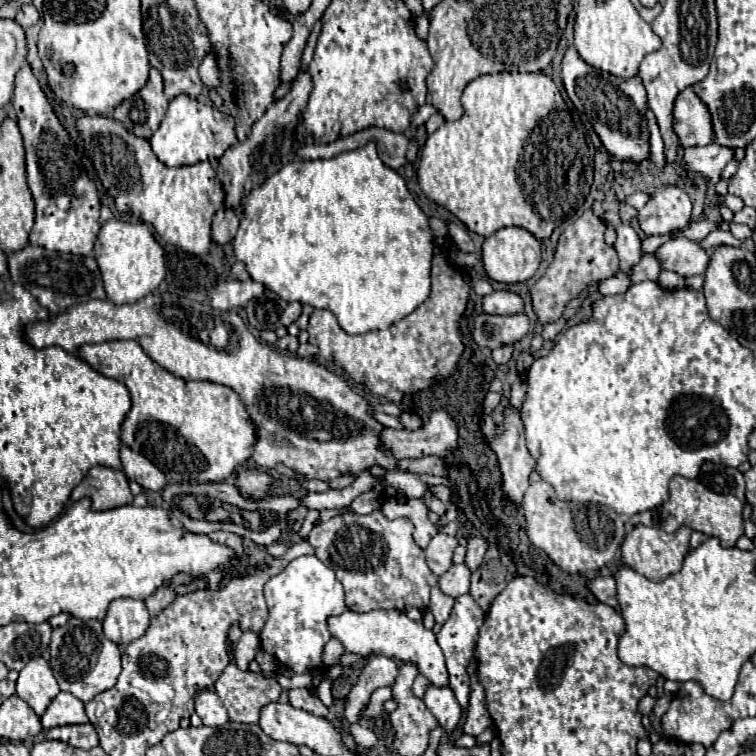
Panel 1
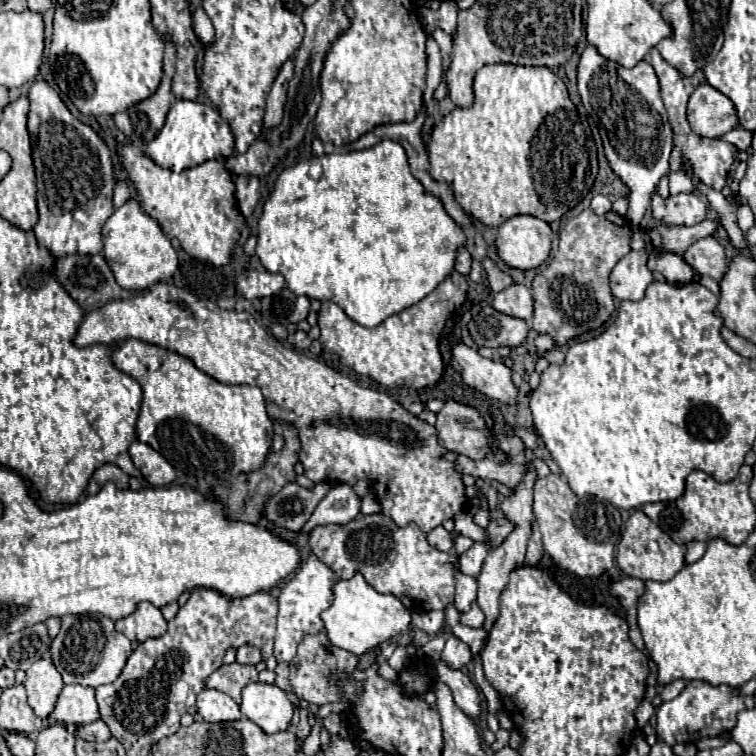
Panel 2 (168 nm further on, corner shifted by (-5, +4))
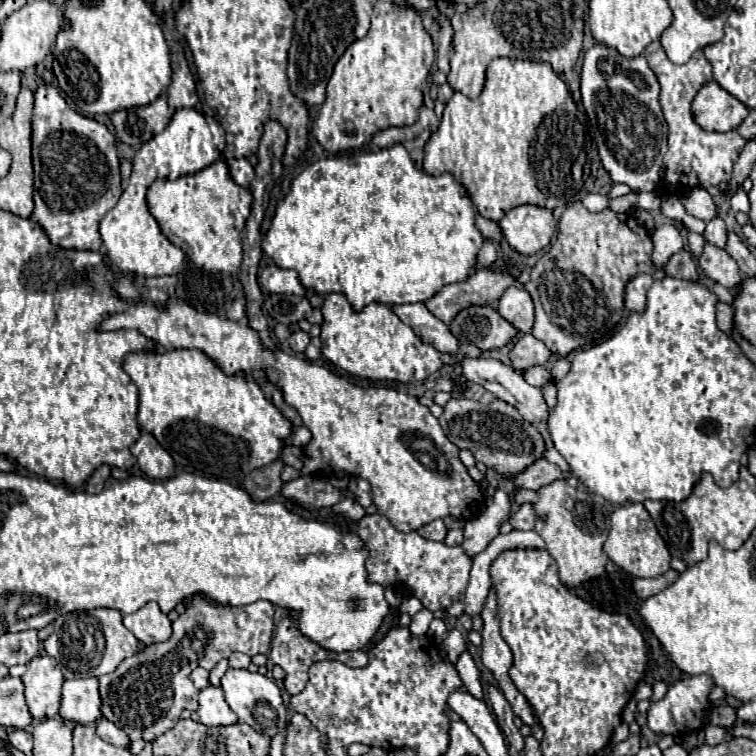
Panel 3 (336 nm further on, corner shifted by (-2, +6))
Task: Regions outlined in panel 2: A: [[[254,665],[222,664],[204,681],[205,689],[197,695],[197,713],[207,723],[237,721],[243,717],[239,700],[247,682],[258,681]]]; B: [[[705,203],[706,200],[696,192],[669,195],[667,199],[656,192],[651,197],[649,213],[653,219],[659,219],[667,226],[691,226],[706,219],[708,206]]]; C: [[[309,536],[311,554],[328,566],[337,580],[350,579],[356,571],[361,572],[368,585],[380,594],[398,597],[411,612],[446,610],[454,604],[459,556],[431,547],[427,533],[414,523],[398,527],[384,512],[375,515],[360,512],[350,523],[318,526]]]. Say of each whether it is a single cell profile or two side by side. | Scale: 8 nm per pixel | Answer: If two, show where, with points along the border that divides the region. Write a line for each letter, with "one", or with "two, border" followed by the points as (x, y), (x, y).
A: two, border (205, 688), (221, 690), (229, 694), (238, 703)
B: one
C: one

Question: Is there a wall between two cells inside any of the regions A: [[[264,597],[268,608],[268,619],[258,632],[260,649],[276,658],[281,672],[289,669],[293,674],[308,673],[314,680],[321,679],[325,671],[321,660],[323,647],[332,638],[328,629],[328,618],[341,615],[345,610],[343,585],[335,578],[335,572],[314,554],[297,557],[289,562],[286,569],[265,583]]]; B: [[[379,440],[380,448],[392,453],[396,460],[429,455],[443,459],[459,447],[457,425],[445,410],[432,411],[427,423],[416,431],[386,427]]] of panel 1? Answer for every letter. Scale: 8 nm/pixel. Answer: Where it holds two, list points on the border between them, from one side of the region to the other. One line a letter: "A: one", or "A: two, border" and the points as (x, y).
A: one
B: one

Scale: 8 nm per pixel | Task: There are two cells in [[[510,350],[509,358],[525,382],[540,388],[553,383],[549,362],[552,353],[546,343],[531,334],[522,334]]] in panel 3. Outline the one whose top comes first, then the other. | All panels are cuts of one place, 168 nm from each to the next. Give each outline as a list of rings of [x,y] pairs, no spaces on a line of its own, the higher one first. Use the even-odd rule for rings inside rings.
[[[522,334],[510,350],[509,358],[516,372],[520,373],[533,366],[549,365],[552,353],[546,343],[531,334]]]
[[[546,364],[542,366],[529,367],[529,369],[520,372],[520,375],[523,377],[525,382],[537,388],[554,382],[554,379],[552,379],[552,373],[550,372],[550,366]]]

